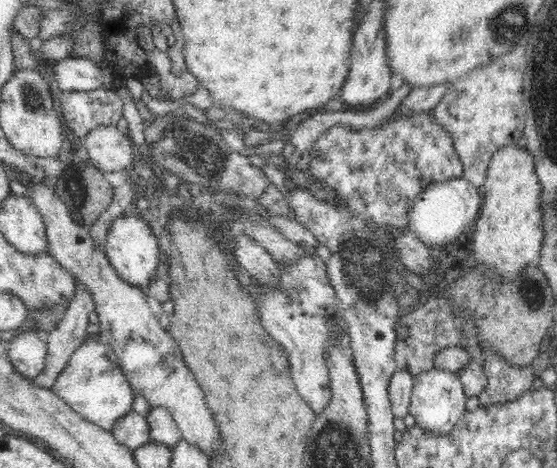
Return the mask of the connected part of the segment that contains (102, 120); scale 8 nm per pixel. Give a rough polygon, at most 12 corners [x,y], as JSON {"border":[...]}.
{"border":[[114,88],[62,91],[62,118],[83,140],[116,123],[124,104]]}

